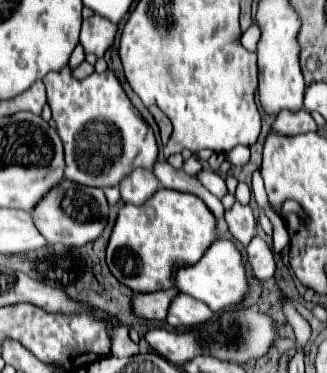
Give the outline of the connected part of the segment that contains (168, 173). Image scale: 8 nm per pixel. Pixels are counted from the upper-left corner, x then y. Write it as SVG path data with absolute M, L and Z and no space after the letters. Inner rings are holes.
M157 161L157 163L155 163L155 167L153 167L153 173L157 175L157 179L159 179L161 187L199 195L199 197L205 201L205 205L209 205L209 209L215 213L215 217L221 217L221 215L223 215L223 211L225 211L225 209L223 209L221 201L219 201L215 195L211 195L205 187L201 187L201 183L197 183L197 179L195 179L195 177L187 175L187 173L185 173L185 171L181 171L181 169L171 167L167 161L165 161L165 163Z

